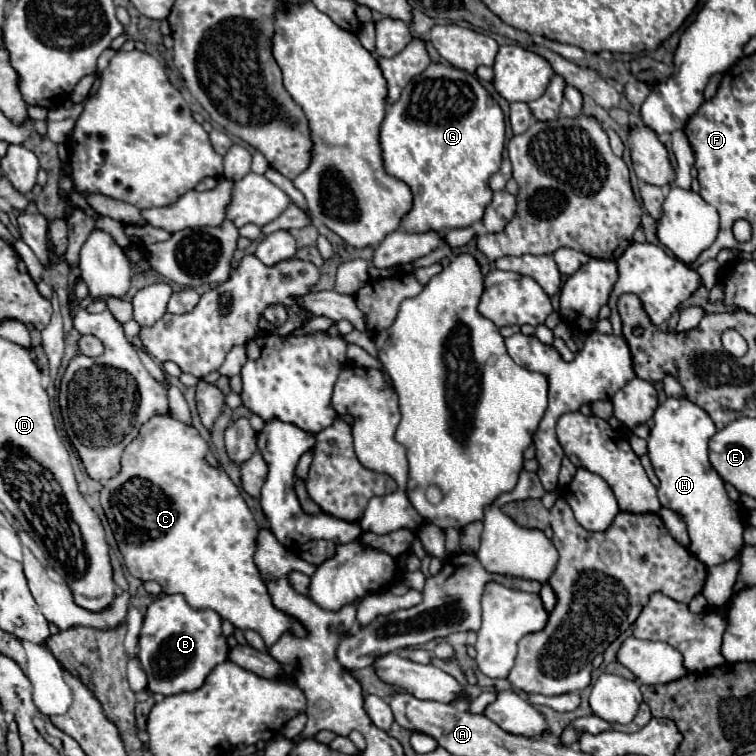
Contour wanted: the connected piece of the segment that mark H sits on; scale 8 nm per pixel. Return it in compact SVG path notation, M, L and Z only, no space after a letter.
M667 399L665 403L661 403L657 407L653 421L655 421L655 425L649 435L649 457L651 457L655 475L661 481L661 485L659 485L661 505L677 511L683 517L683 521L687 523L687 529L689 529L689 537L691 537L689 549L691 549L691 553L695 553L695 557L699 557L699 561L703 561L707 567L731 561L745 545L743 543L745 521L743 521L743 513L741 513L739 503L735 503L727 497L723 479L711 467L709 457L707 457L707 443L715 435L715 423L711 421L711 417L703 409L699 409L689 399Z

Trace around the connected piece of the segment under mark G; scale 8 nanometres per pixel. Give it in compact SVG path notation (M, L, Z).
M431 63L419 77L411 79L399 101L389 107L381 123L379 143L385 171L407 183L413 193L413 207L401 219L401 227L407 233L441 233L445 229L471 227L481 221L485 207L491 203L493 191L489 189L489 177L501 167L505 117L493 97L481 87L477 77L443 63Z

